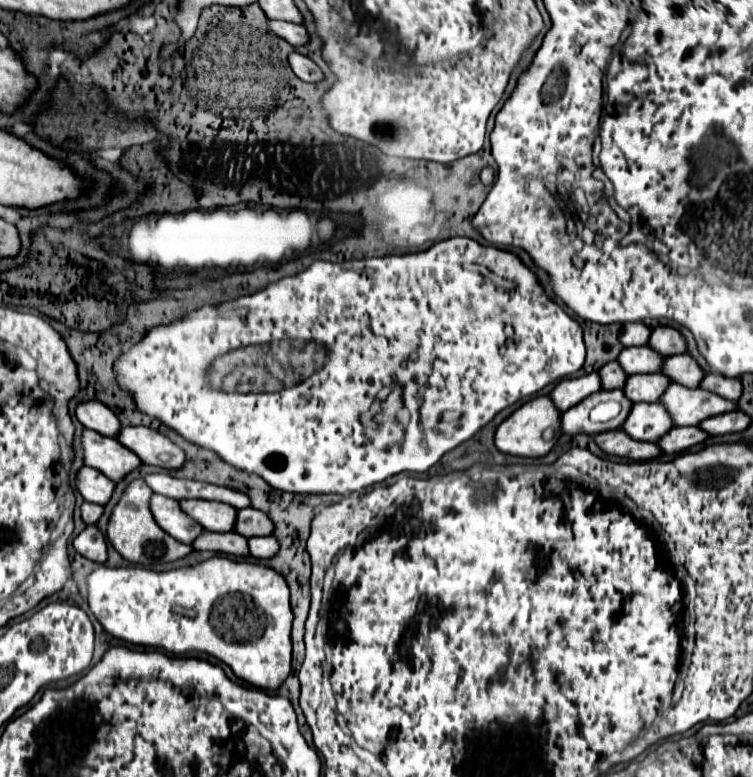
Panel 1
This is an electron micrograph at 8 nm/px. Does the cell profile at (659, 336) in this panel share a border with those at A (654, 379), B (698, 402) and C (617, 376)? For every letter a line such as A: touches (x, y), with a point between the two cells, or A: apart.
A: apart
B: apart
C: apart

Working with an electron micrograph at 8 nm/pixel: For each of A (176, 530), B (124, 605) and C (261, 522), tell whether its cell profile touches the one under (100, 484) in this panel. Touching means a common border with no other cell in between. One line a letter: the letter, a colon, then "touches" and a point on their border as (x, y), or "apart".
A: apart
B: apart
C: apart

